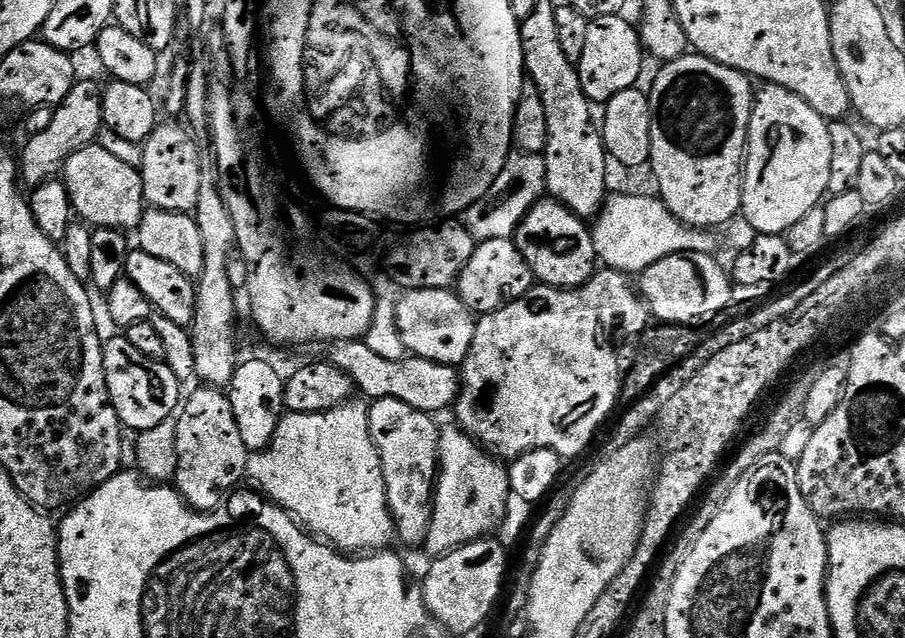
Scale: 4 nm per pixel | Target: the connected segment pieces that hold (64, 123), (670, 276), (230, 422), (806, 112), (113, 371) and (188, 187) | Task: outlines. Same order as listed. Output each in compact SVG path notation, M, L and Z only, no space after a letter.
M77 79L76 84L66 94L61 104L55 105L50 126L42 130L42 134L34 134L25 139L24 153L18 156L18 176L28 186L35 186L44 180L51 180L61 171L62 165L71 152L77 152L87 144L97 143L98 137L104 128L102 106L100 98L102 92L92 80Z
M679 252L662 258L662 262L654 262L654 266L639 273L638 292L649 313L664 324L682 325L718 315L731 302L734 284L726 268L716 259L715 255Z
M216 386L197 389L189 400L187 397L183 401L182 411L175 417L178 466L174 487L188 507L212 512L237 491L236 483L245 479L250 453L242 442L242 434L238 434L238 422L234 422L227 395Z
M768 84L767 86L755 93L754 103L752 105L752 117L748 127L748 150L744 162L744 207L742 209L743 219L748 219L748 224L753 228L753 233L762 236L784 236L794 222L800 221L805 214L810 214L825 199L828 192L828 183L830 182L830 130L828 129L829 121L823 120L816 111L808 105L798 94L794 94L785 88L779 88L777 84Z
M116 335L120 336L103 345L106 386L110 402L118 414L121 425L125 429L133 428L133 433L139 434L158 426L158 422L173 419L174 413L182 404L182 395L180 396L182 381L163 360L146 358L142 350L130 346L127 335Z
M157 123L142 145L139 170L144 187L144 199L151 207L167 212L195 213L200 189L201 149L193 142L187 127Z

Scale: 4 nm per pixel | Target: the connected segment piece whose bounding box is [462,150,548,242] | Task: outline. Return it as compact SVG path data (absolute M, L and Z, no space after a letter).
M514 150L509 153L504 168L496 176L484 199L465 209L462 223L477 242L493 241L494 238L511 239L527 213L543 199L547 193L547 186L544 156L541 153Z

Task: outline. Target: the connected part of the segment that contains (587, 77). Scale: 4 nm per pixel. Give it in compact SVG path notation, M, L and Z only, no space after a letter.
M623 15L603 16L589 20L590 31L586 33L586 47L578 65L582 90L596 106L607 105L610 98L637 87L644 72L646 49L635 23L624 20Z

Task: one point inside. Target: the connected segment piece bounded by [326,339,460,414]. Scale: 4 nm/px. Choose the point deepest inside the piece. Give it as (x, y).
(430, 387)

